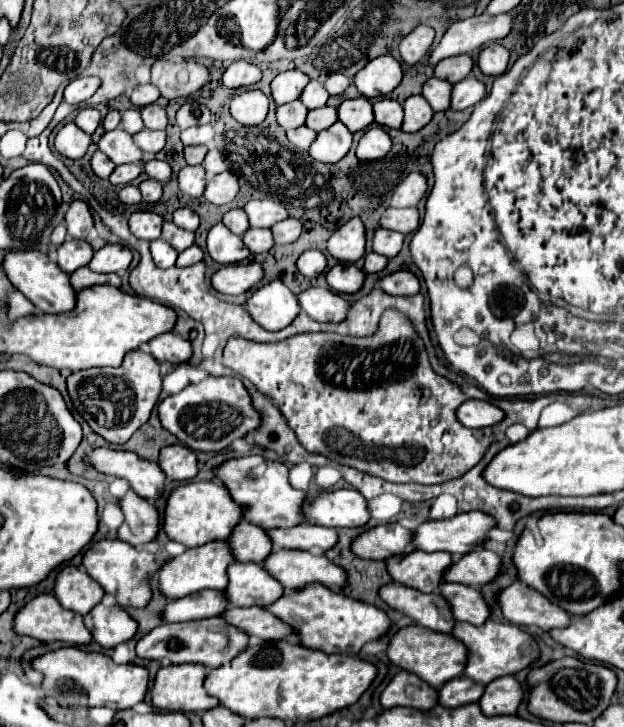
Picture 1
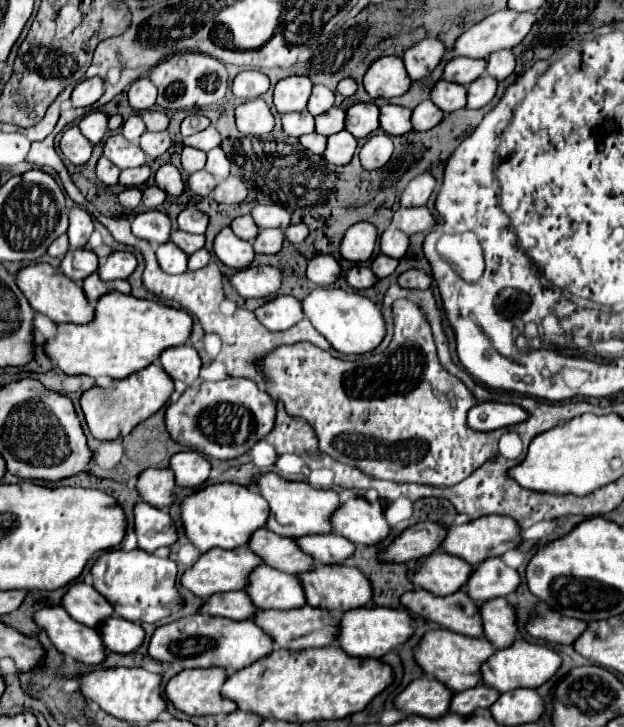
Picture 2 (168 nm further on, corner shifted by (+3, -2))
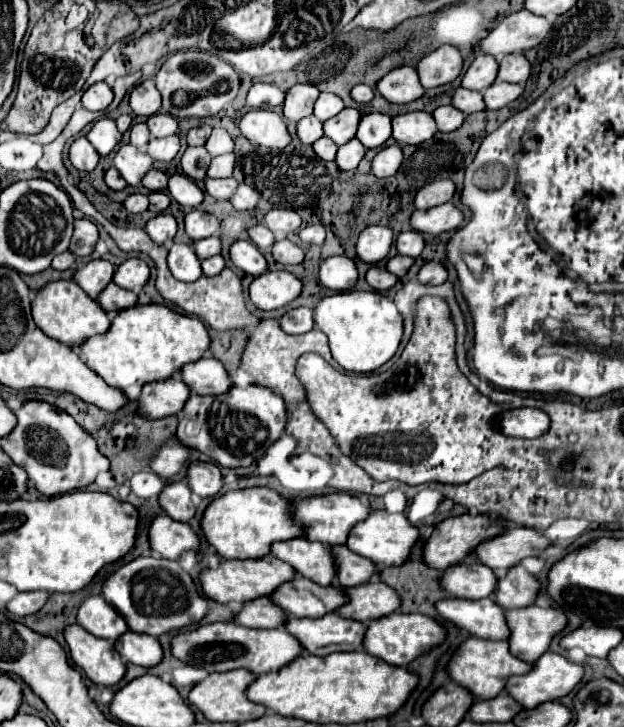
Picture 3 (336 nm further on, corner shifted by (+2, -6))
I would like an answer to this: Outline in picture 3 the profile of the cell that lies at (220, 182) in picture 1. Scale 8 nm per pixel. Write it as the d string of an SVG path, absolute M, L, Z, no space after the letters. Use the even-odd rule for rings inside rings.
M240 183L238 191L236 191L234 197L230 199L230 203L232 203L234 209L238 209L238 211L250 211L250 209L256 207L258 199L260 199L260 195L256 193L254 187L250 187L250 185L246 185L246 183Z

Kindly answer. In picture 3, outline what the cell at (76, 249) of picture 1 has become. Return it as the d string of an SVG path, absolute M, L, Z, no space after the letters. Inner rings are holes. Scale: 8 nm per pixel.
M96 259L96 261L90 261L84 267L80 267L74 275L74 281L92 299L98 299L98 293L102 293L102 289L106 289L106 285L112 281L112 275L114 275L114 265L104 259Z

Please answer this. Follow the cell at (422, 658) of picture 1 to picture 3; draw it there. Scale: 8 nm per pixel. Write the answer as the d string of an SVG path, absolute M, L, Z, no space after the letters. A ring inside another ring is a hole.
M470 637L466 643L462 643L460 653L454 655L454 659L448 665L448 671L452 679L470 689L476 699L494 699L504 691L504 681L508 681L512 675L526 675L530 671L530 663L518 661L508 647L508 641L490 641L490 639L478 639Z

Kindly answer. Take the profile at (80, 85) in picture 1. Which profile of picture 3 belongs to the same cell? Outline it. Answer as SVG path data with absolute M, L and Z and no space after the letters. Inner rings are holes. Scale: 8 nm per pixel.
M94 83L82 95L82 103L88 111L104 111L112 103L112 99L114 99L114 93L108 87L108 83Z

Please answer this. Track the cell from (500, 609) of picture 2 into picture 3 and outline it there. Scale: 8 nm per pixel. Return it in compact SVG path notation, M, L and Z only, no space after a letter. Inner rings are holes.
M530 605L524 609L506 611L508 627L512 631L508 643L510 653L522 661L534 663L542 653L548 651L554 635L564 631L568 619L562 611L548 607L542 609L538 605Z

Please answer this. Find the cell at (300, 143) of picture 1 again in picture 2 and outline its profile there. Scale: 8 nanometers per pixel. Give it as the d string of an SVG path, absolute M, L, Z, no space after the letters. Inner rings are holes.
M309 133L309 135L303 135L299 137L299 143L303 145L303 149L311 151L311 153L323 153L325 151L325 145L327 145L327 137L325 135L319 135L319 133Z

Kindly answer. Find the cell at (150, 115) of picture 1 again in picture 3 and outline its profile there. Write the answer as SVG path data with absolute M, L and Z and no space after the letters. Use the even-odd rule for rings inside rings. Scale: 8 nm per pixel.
M156 113L152 115L148 121L148 127L150 127L150 133L152 137L166 137L166 135L174 135L176 129L178 129L178 123L174 117L170 115L164 115L164 113Z

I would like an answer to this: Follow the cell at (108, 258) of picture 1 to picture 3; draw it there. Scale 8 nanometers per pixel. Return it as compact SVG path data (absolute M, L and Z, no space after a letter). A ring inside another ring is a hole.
M126 259L114 273L114 283L128 291L140 291L150 277L150 267L142 259Z

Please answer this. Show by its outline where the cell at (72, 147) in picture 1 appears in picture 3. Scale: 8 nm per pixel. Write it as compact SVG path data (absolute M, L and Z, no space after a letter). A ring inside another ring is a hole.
M78 137L70 147L70 163L78 171L92 171L100 161L98 151L92 147L92 143L86 137Z

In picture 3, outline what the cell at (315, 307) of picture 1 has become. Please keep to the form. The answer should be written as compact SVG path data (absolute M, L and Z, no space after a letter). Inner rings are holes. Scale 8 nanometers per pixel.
M346 291L324 297L314 309L314 319L330 341L334 361L352 373L372 373L388 363L398 351L404 333L394 301L378 291Z

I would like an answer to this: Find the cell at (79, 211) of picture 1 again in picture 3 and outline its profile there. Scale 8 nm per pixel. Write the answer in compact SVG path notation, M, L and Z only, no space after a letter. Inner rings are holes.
M78 219L74 223L74 235L70 243L70 253L78 257L88 257L98 243L98 229L90 219Z

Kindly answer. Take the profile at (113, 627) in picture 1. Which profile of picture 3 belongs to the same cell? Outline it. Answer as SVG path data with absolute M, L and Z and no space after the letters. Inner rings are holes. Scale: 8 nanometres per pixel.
M128 631L114 643L114 647L126 663L134 663L142 667L156 667L164 659L162 645L152 635Z

